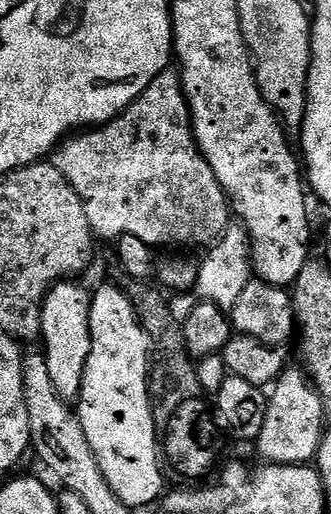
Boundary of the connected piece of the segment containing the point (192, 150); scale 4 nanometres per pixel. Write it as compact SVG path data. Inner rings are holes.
M169 68L158 72L158 76L154 76L152 83L117 118L111 118L103 126L77 133L75 136L61 141L54 154L54 165L58 168L58 172L62 172L62 176L66 176L66 180L72 185L74 192L78 192L78 196L86 208L86 220L90 220L90 228L97 239L119 240L122 235L129 234L138 236L138 240L142 240L153 248L159 248L159 246L202 246L204 248L220 237L222 231L220 221L226 216L229 217L230 203L224 197L223 188L218 184L218 176L214 176L214 168L210 168L210 164L204 158L204 153L196 145L196 136L192 133L191 121L192 113L184 95L184 86L180 82L179 69Z

